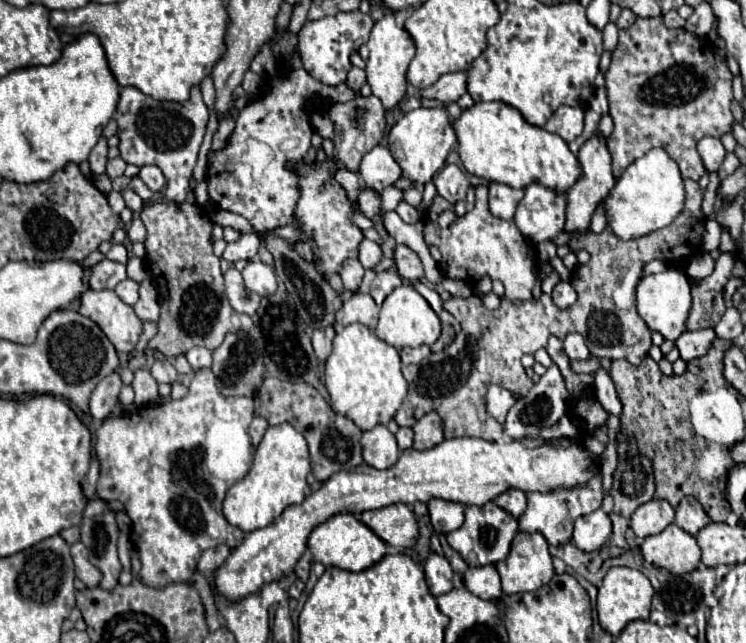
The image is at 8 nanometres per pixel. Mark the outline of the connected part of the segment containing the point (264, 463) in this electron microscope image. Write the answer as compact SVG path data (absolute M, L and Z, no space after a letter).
M288 422L268 426L262 442L256 448L256 456L250 472L238 480L226 494L224 516L232 526L244 532L252 532L268 526L292 504L302 504L306 490L306 476L310 474L310 456L304 436Z

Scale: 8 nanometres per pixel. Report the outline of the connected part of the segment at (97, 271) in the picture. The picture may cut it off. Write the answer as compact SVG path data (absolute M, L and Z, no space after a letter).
M102 260L96 266L92 266L92 274L90 274L92 290L112 290L122 280L126 280L124 264L118 264L112 260Z

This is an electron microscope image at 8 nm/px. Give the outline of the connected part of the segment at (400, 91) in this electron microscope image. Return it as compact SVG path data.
M386 14L382 20L378 20L372 28L370 40L358 50L358 54L362 56L362 60L366 62L366 82L372 88L372 94L376 98L380 98L384 110L392 110L394 106L398 106L398 102L404 98L406 94L406 68L412 62L416 48L414 42L410 38L410 34L404 28L398 28L394 22L394 14Z

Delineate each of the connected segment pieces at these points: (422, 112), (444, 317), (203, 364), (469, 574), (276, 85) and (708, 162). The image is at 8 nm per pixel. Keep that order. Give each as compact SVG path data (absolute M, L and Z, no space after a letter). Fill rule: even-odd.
M446 106L418 108L412 112L406 112L392 126L388 140L390 140L390 144L388 144L390 152L392 152L394 160L400 164L404 176L422 186L422 184L430 182L432 176L444 166L448 152L456 144L456 132L452 130L452 122L450 122L450 114L446 110Z
M446 310L440 312L440 322L442 322L442 334L440 334L440 338L436 340L432 352L440 352L440 350L444 350L444 348L454 340L456 330L460 328L460 324L454 320L454 316L448 314Z
M192 348L186 352L186 358L194 370L208 368L212 364L212 352L208 348Z
M494 564L468 568L464 572L464 586L466 586L466 590L470 590L472 594L476 594L482 600L496 602L502 596L500 576L498 576L498 570Z
M298 54L284 62L278 78L270 78L270 92L250 102L238 116L224 152L208 152L208 196L220 210L248 218L256 232L294 222L294 206L300 196L298 176L286 170L286 162L302 162L310 148L312 128L306 106L320 100L346 102L356 98L346 84L324 86L300 64Z
M712 136L702 138L698 142L698 152L702 156L702 162L704 162L706 170L708 172L718 172L718 168L724 162L724 156L726 156L726 150L724 150L722 142L718 138L712 138Z

